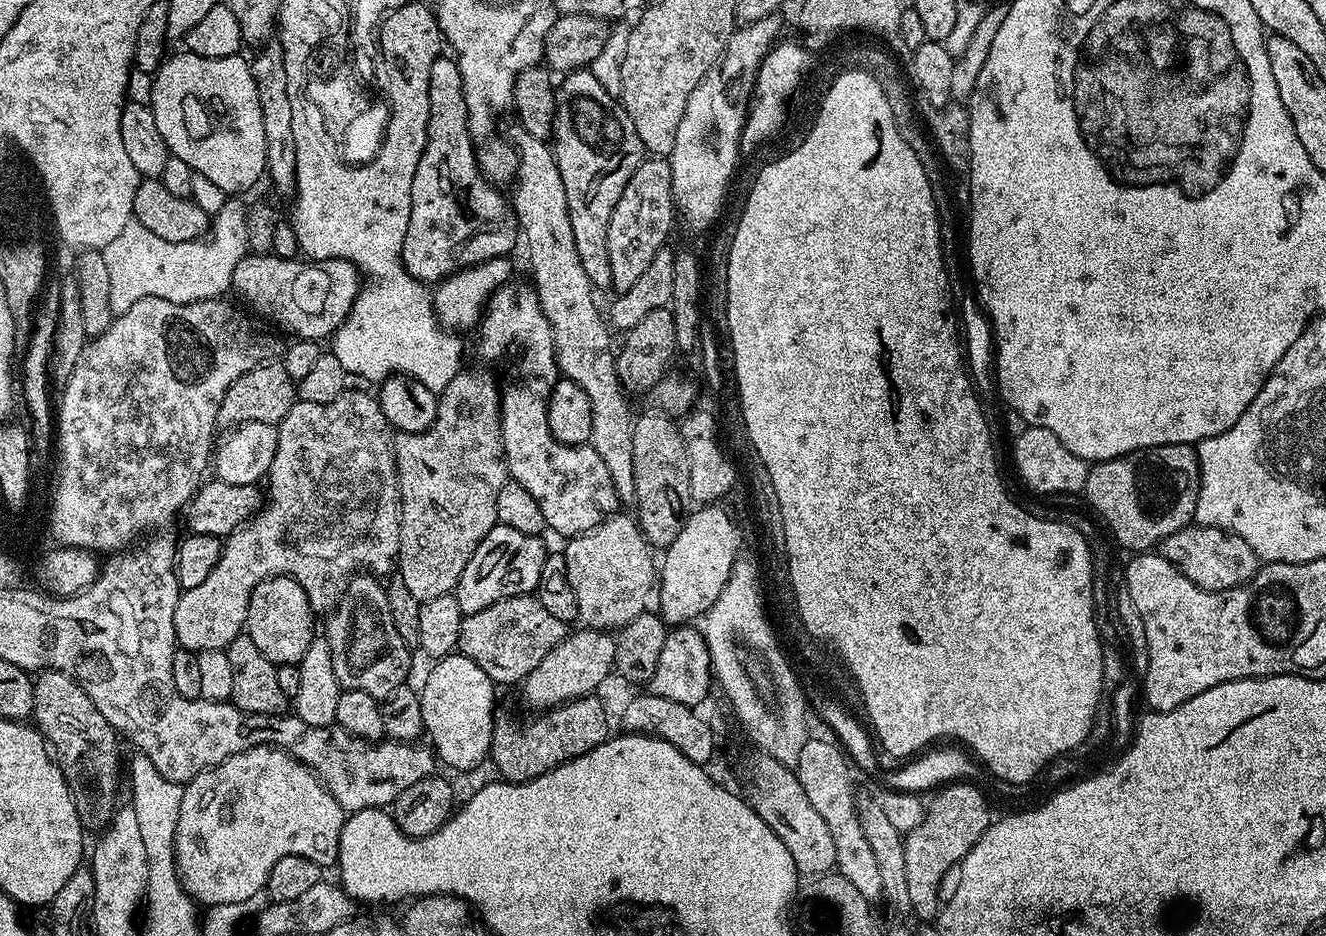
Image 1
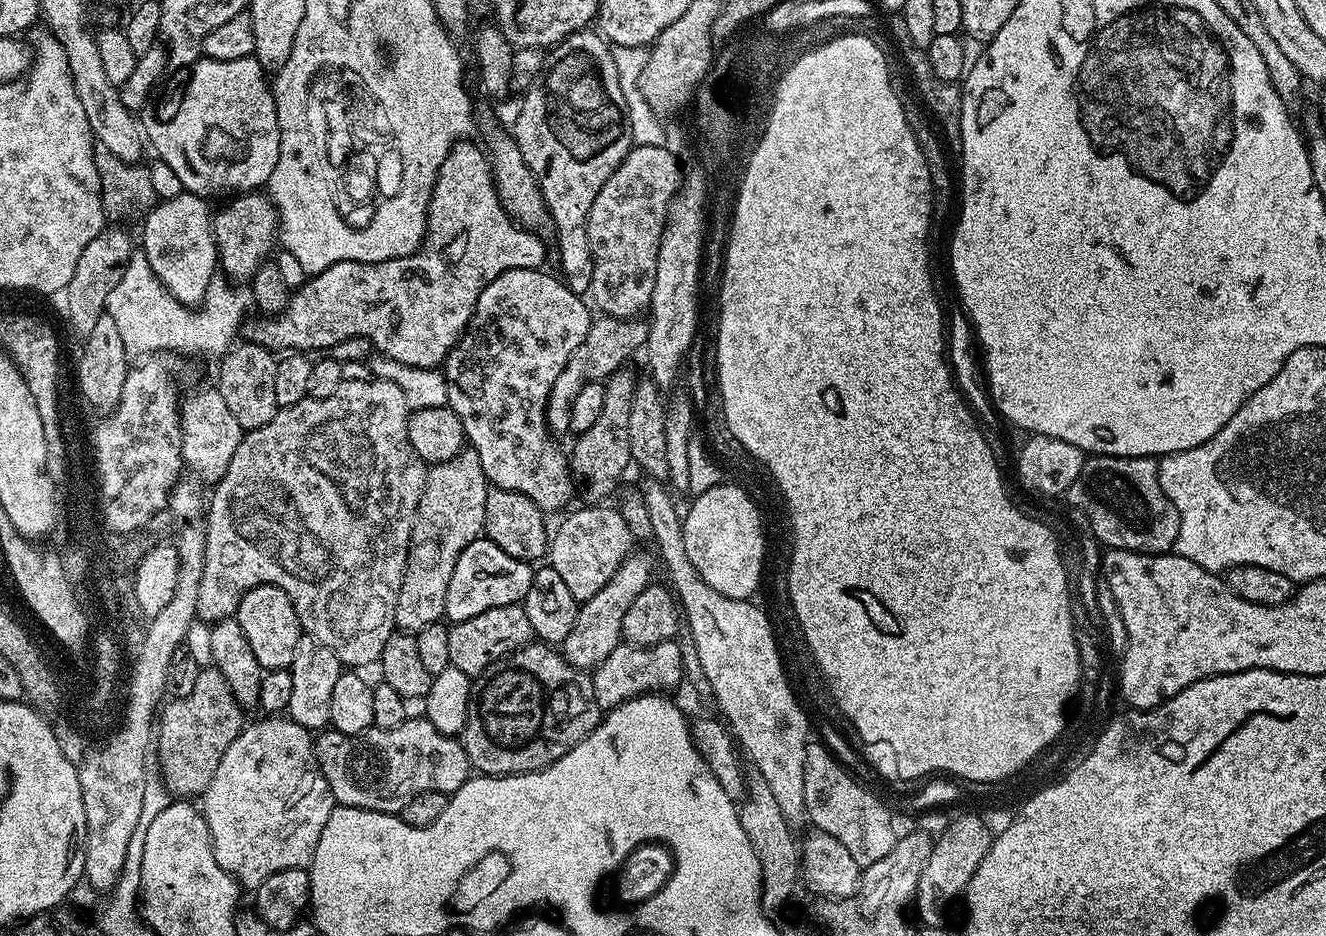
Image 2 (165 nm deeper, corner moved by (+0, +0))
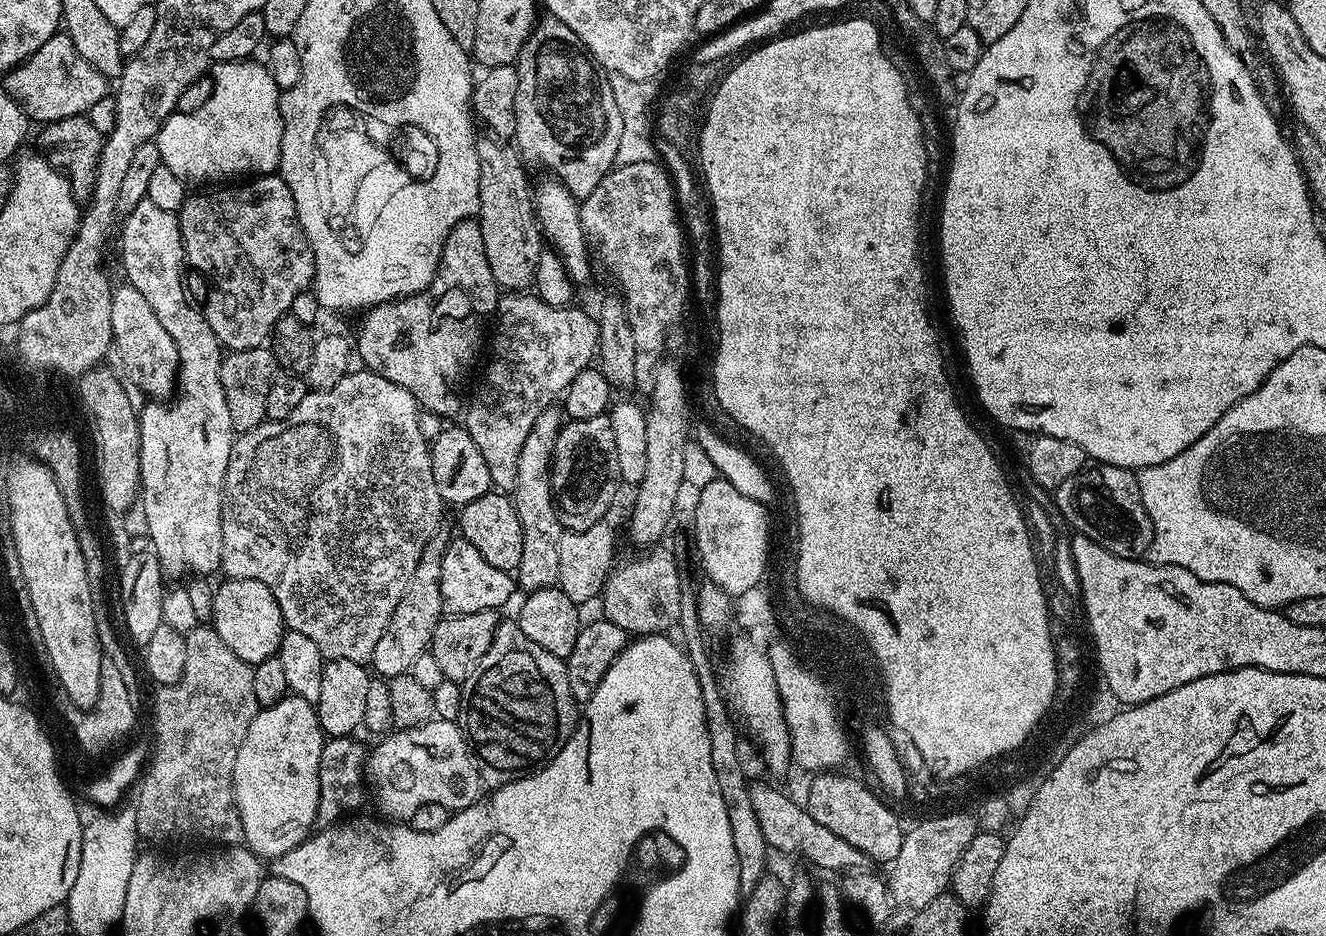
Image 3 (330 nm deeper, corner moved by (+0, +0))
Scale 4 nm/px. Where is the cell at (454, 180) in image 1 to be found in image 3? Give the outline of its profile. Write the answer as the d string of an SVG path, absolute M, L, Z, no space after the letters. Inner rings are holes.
M475 219L463 220L458 222L458 226L454 226L454 230L450 230L450 234L446 238L446 242L442 246L442 258L438 262L438 270L434 274L434 278L430 282L428 288L423 288L421 292L413 292L410 296L401 296L398 300L390 300L386 304L377 304L363 313L364 321L360 324L360 333L355 333L354 348L364 359L363 367L370 372L376 372L382 378L386 378L390 382L394 382L398 386L402 386L410 394L414 394L417 404L425 413L433 412L436 416L452 416L461 411L462 396L460 400L460 383L464 380L464 375L468 372L468 367L476 360L476 355L480 352L480 343L484 340L484 319L491 317L496 311L498 303L498 285L494 274L490 274L490 262L486 262L486 246L482 246L482 230L479 223Z

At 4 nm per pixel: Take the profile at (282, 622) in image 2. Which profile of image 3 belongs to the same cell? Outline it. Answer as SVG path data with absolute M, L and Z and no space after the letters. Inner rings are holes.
M224 578L221 581L220 585L215 585L212 593L210 621L218 638L222 638L222 642L226 642L226 646L230 646L230 650L234 650L238 658L242 658L242 662L253 666L277 655L286 625L278 606L278 598L270 594L270 586L254 578Z

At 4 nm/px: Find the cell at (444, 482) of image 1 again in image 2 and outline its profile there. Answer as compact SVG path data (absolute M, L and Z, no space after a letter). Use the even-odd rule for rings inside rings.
M471 446L465 447L454 458L427 469L424 493L418 502L408 547L402 590L398 590L397 629L415 634L426 626L441 623L446 606L446 590L454 575L454 566L458 566L462 550L466 550L470 542L481 539L489 487L482 462L478 462L478 454Z

